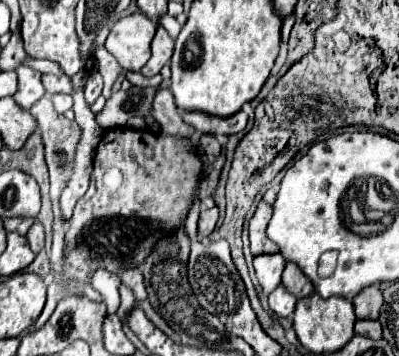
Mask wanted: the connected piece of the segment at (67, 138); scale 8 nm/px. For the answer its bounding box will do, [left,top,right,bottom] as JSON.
[31,95,79,259]

